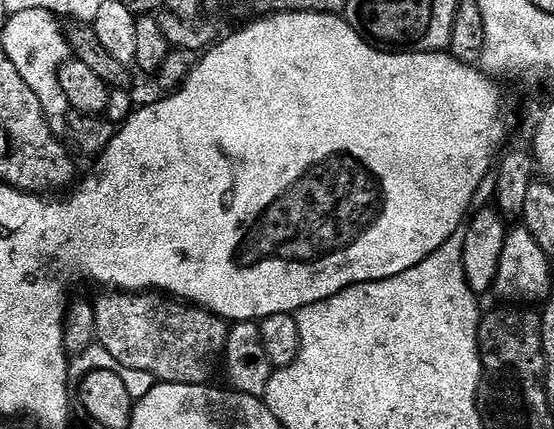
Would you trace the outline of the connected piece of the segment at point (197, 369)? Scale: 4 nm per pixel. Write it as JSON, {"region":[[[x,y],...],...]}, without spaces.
{"region":[[[104,293],[100,300],[95,300],[96,309],[96,336],[95,342],[100,344],[110,353],[115,360],[120,361],[122,365],[129,366],[132,370],[141,370],[150,373],[156,380],[162,383],[203,383],[207,384],[208,379],[221,366],[224,357],[224,346],[228,340],[229,324],[220,316],[199,305],[189,305],[175,297],[165,297],[160,293]]]}

